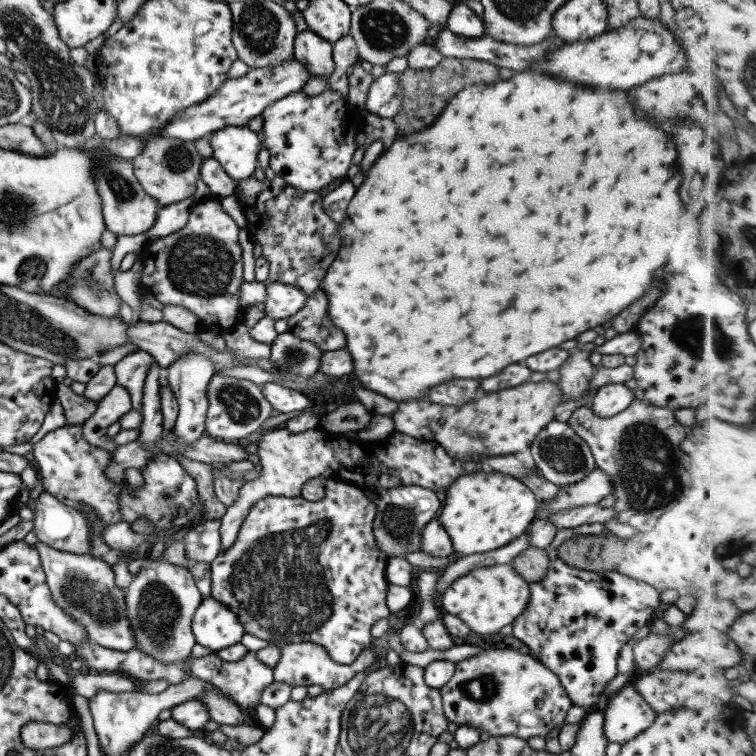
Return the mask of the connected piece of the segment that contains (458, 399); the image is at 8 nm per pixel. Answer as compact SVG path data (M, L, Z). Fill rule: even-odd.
M451 380L439 386L429 388L427 398L435 404L451 404L451 406L461 406L469 400L477 400L477 396L485 394L479 390L479 382L475 380Z

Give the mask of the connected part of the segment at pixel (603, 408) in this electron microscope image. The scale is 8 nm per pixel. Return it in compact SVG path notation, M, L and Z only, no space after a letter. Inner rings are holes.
M609 383L597 388L589 407L595 415L607 418L625 410L633 399L632 390L623 383Z

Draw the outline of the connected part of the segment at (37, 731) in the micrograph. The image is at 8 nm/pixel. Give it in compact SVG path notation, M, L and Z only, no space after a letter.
M73 711L70 722L67 725L51 725L41 722L29 722L25 724L19 737L25 747L33 750L48 750L49 747L57 747L69 739L73 739L73 731L81 730L78 714Z

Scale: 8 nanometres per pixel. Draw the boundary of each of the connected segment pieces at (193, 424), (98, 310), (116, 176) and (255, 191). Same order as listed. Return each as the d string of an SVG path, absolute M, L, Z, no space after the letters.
M195 352L185 354L185 356L177 358L173 364L169 365L166 380L178 404L177 418L171 431L177 436L179 442L189 446L189 444L195 444L199 438L205 435L204 418L207 410L207 394L205 394L205 391L207 390L207 383L215 372L211 360L205 358L203 354L195 354Z
M100 243L93 246L93 251L75 261L71 265L71 269L67 271L67 279L65 283L61 285L60 290L58 290L58 296L87 310L89 314L95 314L95 316L105 316L105 318L113 318L113 316L118 316L119 314L119 304L121 304L121 299L115 290L113 289L113 274L111 271L111 254L112 251L108 248L103 247Z
M93 136L83 140L77 146L77 149L85 150L89 155L94 155L96 166L92 170L92 180L95 182L95 186L97 186L97 194L99 194L99 200L101 200L101 216L103 216L104 228L117 237L135 236L141 232L145 232L145 230L153 225L155 215L157 215L157 209L161 206L158 206L157 200L145 194L139 182L134 178L132 162L130 160L122 160L117 156L102 156L101 147L103 144L105 144L105 141Z
M252 175L243 180L235 181L235 184L235 193L239 194L239 199L237 199L237 202L239 208L241 209L241 214L243 214L243 218L245 218L247 233L256 246L256 254L263 256L263 258L269 262L268 277L265 282L279 282L279 284L297 286L297 288L301 288L302 292L307 294L307 297L313 295L319 287L327 268L329 268L329 264L333 262L334 256L340 249L340 237L337 233L338 226L332 222L331 218L329 218L325 212L323 212L323 209L321 208L322 197L319 195L318 191L298 191L297 189L291 187L291 185L285 183L285 180L281 179L281 176L275 176L274 178L271 178L271 180L267 180L265 178L262 180L256 180Z

